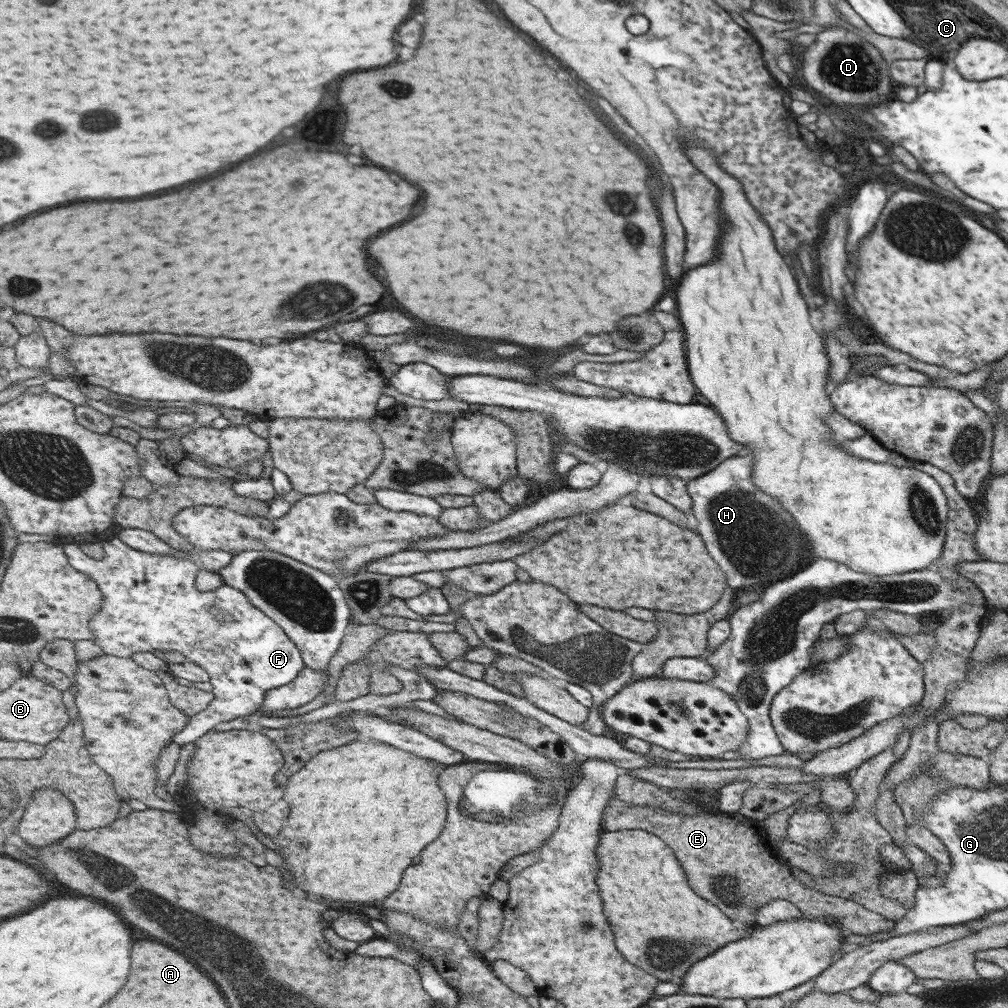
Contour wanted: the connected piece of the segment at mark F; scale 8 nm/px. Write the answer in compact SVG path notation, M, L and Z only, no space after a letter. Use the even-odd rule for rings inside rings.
M118 536L102 541L101 546L105 554L100 560L87 556L77 543L64 543L63 550L70 563L79 572L92 575L103 591L102 609L90 625L94 629L94 641L102 647L104 654L133 659L136 652L175 651L203 666L211 674L210 683L212 692L216 695L215 700L207 710L191 717L187 726L174 736L174 741L181 746L181 756L173 776L164 785L170 795L187 780L186 764L195 752L194 741L208 732L282 729L345 716L352 712L373 712L383 706L399 708L415 700L431 701L436 696L436 689L414 670L387 667L386 670L402 684L398 693L367 694L349 702L328 702L316 710L291 718L252 715L261 710L269 691L295 681L306 664L300 648L289 638L288 632L253 603L251 610L241 610L241 616L235 620L237 626L233 624L225 632L225 618L219 618L219 610L215 609L217 592L201 592L196 580L201 570L217 572L227 566L234 555L226 550L200 549L188 551L186 556L151 554L128 545Z

